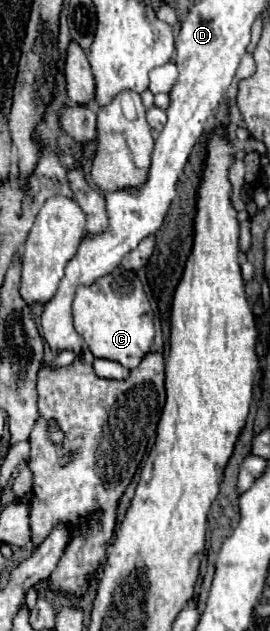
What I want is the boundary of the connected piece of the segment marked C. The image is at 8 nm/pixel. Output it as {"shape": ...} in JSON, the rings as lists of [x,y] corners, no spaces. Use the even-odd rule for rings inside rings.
{"shape":[[[117,267],[113,273],[99,277],[93,285],[81,285],[77,289],[77,295],[73,299],[73,321],[75,321],[75,331],[83,337],[83,341],[87,343],[89,351],[95,357],[103,357],[103,359],[111,359],[121,363],[127,369],[135,369],[141,359],[151,351],[153,345],[153,311],[149,305],[149,299],[143,291],[141,281],[137,279],[135,271],[127,271],[123,267]]]}

